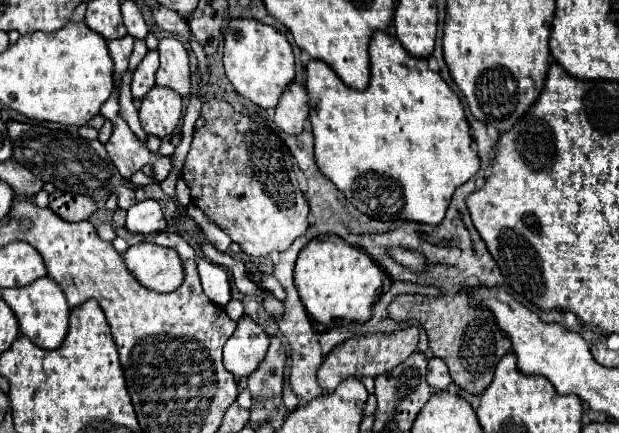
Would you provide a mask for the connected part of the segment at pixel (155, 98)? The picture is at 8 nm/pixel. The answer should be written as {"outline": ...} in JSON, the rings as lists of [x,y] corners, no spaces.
{"outline":[[[154,86],[140,102],[140,124],[146,134],[170,136],[182,114],[182,98],[172,88]]]}

